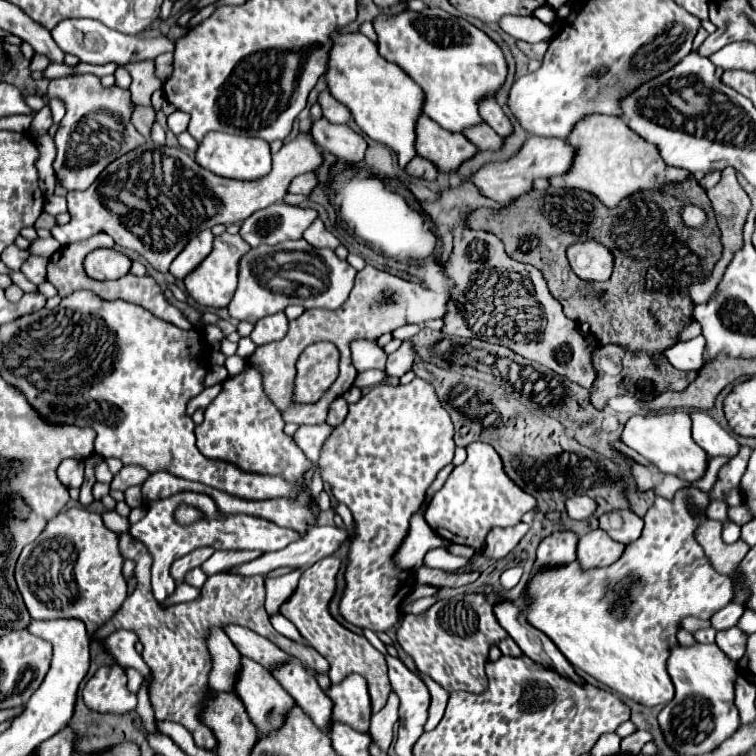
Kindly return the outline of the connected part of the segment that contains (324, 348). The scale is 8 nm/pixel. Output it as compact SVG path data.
M316 343L302 351L296 363L294 401L316 403L338 377L338 349L332 343Z

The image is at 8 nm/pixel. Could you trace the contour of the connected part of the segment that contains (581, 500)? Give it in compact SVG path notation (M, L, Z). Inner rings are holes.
M576 495L566 501L566 515L570 519L588 519L596 509L596 503L586 495Z

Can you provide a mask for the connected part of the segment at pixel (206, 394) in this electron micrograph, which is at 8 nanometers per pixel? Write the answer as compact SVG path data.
M220 383L218 385L214 385L214 387L208 387L208 389L204 389L200 395L196 395L194 399L190 399L190 403L188 403L188 415L192 415L196 409L206 409L212 401L214 401L214 397L220 393Z

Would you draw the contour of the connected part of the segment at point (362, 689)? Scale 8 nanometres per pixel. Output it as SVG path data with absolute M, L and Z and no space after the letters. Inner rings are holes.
M348 675L346 679L342 679L342 683L336 683L336 685L332 683L328 687L326 695L334 703L332 719L350 725L356 731L368 733L368 729L370 729L370 697L368 697L368 689L366 689L366 679L362 679L362 675Z

